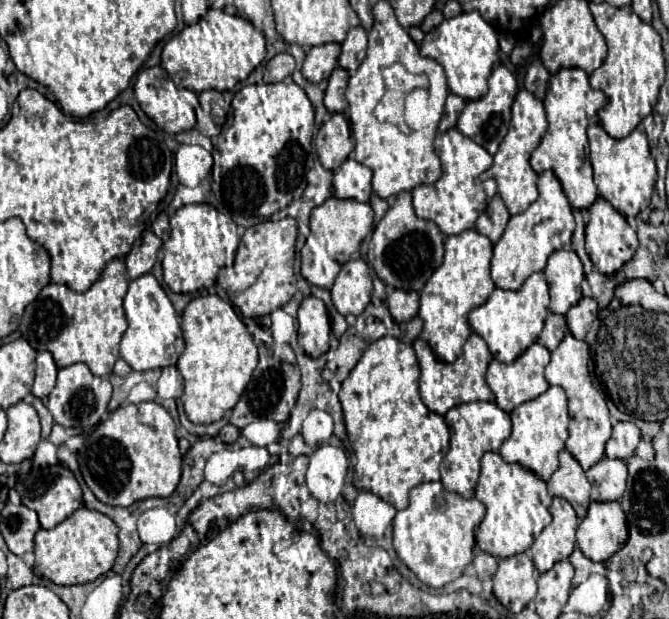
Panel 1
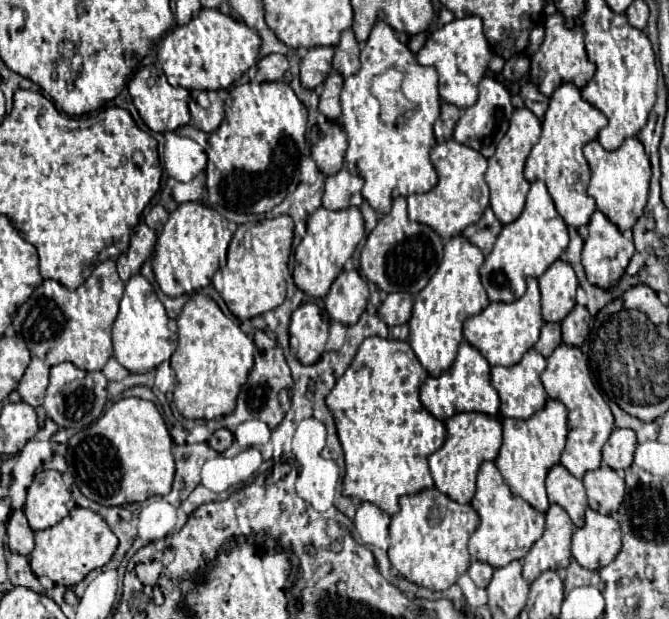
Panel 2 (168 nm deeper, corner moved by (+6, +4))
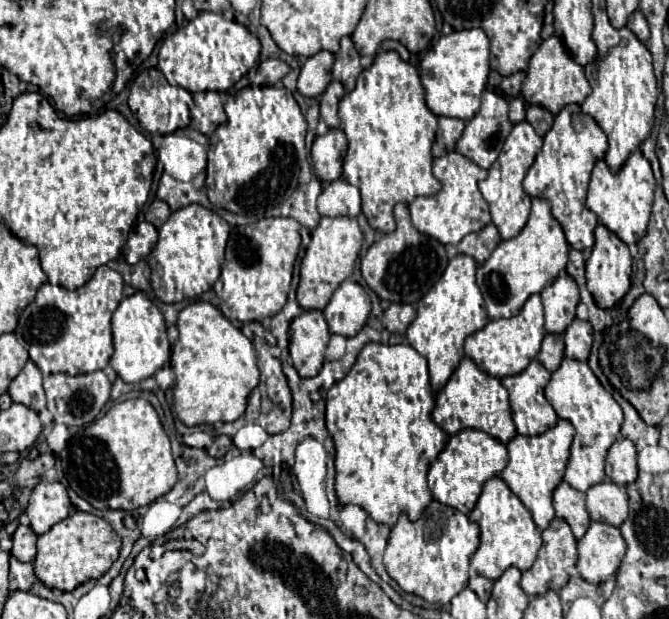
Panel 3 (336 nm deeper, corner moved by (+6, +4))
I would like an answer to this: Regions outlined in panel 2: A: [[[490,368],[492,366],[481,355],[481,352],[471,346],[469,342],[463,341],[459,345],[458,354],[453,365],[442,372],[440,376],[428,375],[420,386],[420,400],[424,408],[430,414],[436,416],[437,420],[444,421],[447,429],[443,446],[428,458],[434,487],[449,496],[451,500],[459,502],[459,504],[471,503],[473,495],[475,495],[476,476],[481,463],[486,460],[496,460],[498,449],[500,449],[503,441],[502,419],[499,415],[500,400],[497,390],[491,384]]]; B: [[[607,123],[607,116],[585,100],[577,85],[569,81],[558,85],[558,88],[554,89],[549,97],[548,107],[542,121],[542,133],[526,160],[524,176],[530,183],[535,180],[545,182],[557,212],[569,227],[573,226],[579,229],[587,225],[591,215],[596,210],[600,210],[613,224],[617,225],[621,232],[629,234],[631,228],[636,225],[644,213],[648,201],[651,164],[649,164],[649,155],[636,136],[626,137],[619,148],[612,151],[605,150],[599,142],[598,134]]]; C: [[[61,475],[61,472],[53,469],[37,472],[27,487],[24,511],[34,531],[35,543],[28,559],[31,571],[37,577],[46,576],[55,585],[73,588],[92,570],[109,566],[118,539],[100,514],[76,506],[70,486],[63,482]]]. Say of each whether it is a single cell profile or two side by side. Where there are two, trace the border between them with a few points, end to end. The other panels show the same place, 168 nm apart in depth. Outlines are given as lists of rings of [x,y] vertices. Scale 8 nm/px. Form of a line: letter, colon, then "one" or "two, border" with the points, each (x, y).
A: two, border (499, 417), (483, 411), (458, 411), (444, 421)
B: two, border (597, 139), (591, 139), (582, 148), (589, 168), (586, 191), (593, 198), (596, 209)
C: two, border (75, 504), (53, 525), (34, 531)

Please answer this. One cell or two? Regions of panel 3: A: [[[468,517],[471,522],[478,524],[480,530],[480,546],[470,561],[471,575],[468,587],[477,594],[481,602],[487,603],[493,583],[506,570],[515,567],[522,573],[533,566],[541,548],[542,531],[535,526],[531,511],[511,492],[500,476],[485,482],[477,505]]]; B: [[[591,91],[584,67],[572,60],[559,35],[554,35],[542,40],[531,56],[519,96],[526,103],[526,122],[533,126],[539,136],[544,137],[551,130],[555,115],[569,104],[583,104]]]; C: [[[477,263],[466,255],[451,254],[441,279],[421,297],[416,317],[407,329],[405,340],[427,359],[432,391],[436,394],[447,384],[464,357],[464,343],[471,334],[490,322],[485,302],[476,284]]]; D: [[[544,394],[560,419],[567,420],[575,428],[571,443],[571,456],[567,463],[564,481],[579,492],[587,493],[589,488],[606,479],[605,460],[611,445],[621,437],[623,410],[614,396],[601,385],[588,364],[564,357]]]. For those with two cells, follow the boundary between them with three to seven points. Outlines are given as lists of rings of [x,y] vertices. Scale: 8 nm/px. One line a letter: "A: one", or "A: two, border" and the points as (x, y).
A: two, border (471, 572), (473, 571), (487, 577), (493, 582)
B: two, border (526, 105), (540, 105), (554, 116)
C: one
D: one

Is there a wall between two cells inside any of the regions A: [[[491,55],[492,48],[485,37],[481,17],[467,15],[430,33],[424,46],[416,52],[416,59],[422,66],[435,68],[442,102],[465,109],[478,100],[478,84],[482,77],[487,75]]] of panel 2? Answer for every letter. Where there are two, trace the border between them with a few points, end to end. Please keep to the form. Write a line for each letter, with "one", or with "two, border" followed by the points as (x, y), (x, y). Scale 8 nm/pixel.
A: one

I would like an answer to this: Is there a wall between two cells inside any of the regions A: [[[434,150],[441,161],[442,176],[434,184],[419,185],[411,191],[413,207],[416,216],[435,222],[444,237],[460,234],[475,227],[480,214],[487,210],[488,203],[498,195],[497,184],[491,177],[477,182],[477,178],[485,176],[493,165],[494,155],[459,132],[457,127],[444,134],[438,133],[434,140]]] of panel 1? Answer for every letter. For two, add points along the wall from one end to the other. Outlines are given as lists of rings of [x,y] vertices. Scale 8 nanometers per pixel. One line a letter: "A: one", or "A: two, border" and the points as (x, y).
A: one

